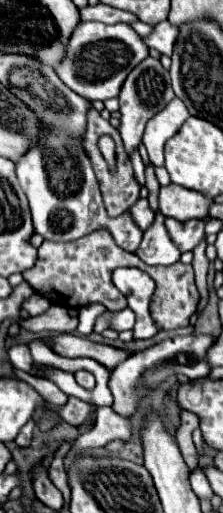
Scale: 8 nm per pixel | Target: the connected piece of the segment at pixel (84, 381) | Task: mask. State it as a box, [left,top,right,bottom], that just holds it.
[74,371,96,391]

